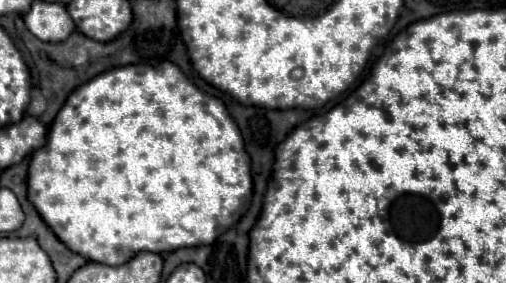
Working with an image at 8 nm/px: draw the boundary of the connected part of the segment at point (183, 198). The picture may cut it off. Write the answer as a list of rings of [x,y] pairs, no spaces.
[[[165,60],[157,66],[151,64],[131,64],[107,70],[89,82],[81,84],[65,102],[65,106],[55,116],[55,122],[49,130],[47,150],[39,150],[33,154],[29,162],[29,200],[41,214],[41,218],[47,222],[47,226],[55,232],[55,236],[73,252],[81,254],[87,260],[107,264],[107,266],[121,266],[129,262],[137,252],[149,250],[149,252],[171,252],[185,246],[201,246],[201,244],[213,244],[215,238],[229,230],[233,224],[241,220],[241,216],[247,210],[247,204],[251,200],[251,160],[249,154],[243,148],[243,138],[237,130],[237,124],[229,116],[223,100],[213,98],[205,92],[201,92],[183,72],[177,64]]]

